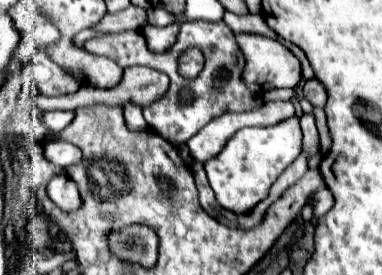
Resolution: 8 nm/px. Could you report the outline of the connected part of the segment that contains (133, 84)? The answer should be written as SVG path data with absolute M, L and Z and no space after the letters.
M130 66L130 68L124 68L124 78L120 80L120 84L116 84L116 88L110 88L110 90L94 90L94 88L88 88L86 84L82 84L82 88L76 92L76 94L66 94L66 96L56 96L56 98L48 98L48 96L38 96L36 102L42 110L74 110L74 108L80 108L80 106L94 106L94 104L104 104L104 106L116 106L116 108L124 108L126 104L136 104L140 108L160 100L166 92L168 92L168 84L170 84L170 78L164 76L162 72L154 70L154 68L148 68L148 66Z

